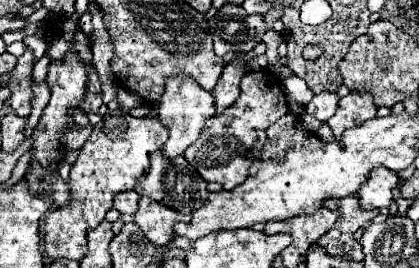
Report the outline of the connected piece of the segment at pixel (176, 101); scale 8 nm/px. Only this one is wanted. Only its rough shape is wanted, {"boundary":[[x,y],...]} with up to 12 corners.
{"boundary":[[170,77],[158,119],[170,131],[162,153],[182,155],[216,115],[210,91]]}

